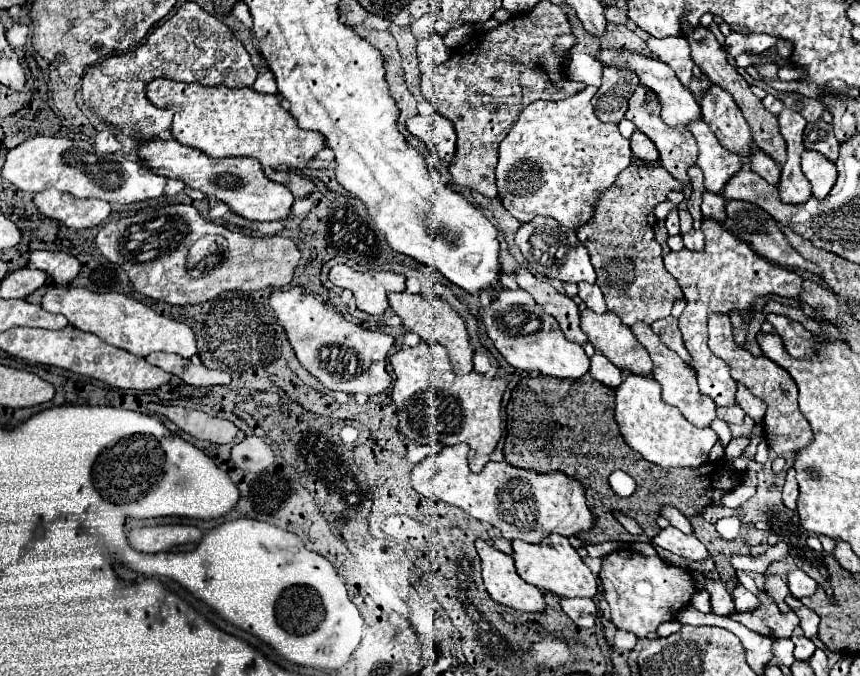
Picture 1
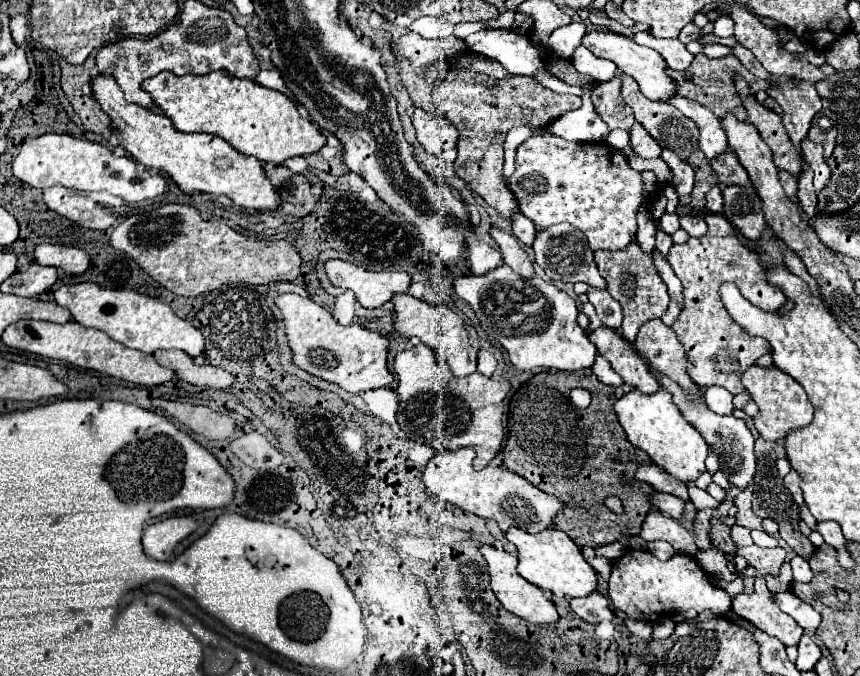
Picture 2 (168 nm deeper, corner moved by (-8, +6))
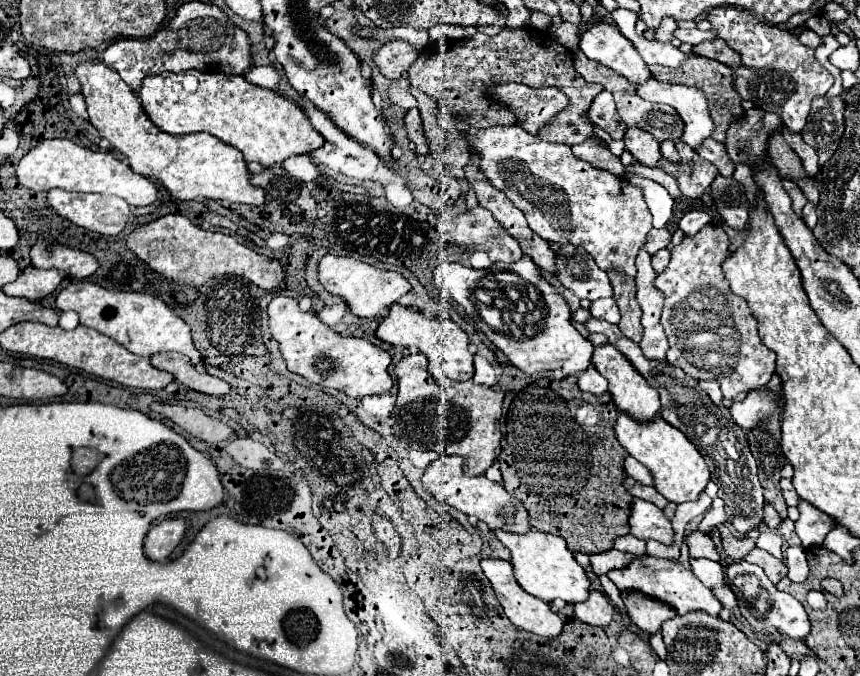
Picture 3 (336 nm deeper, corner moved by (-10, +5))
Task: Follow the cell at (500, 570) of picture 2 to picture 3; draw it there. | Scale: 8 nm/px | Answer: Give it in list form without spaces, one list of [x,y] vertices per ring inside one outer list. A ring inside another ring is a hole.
[[[485,558],[485,560],[481,560],[481,570],[483,570],[483,574],[487,576],[487,580],[491,582],[491,588],[495,590],[497,600],[501,602],[501,606],[503,606],[503,610],[505,610],[505,616],[507,616],[517,628],[527,630],[527,632],[533,632],[533,634],[543,636],[543,638],[555,638],[555,636],[561,634],[561,630],[563,630],[561,618],[559,618],[555,612],[551,612],[551,608],[549,608],[547,602],[537,600],[535,596],[527,594],[527,592],[515,582],[511,562],[507,562],[507,560],[495,560],[495,558]]]

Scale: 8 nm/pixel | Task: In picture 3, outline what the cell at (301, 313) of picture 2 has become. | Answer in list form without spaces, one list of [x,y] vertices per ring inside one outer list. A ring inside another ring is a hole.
[[[275,296],[269,306],[269,332],[279,342],[281,356],[287,370],[307,378],[313,384],[335,388],[349,398],[363,398],[371,394],[385,394],[391,390],[393,380],[387,372],[391,356],[365,338],[343,338],[325,326],[313,312],[301,312],[295,298]]]

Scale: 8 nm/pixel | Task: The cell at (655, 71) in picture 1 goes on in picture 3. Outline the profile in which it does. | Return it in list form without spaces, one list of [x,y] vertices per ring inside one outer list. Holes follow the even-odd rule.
[[[597,22],[587,28],[581,34],[579,48],[589,60],[615,70],[631,84],[643,82],[643,78],[649,74],[649,68],[639,58],[635,46],[631,46],[631,42],[627,42],[627,38],[623,38],[623,34],[619,34],[619,30],[607,22]]]

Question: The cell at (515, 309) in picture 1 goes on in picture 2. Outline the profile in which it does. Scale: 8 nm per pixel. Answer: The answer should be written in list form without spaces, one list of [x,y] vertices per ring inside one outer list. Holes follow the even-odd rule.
[[[501,265],[489,271],[487,275],[459,277],[453,281],[453,285],[455,293],[473,307],[473,311],[481,321],[481,327],[495,337],[495,341],[507,351],[509,361],[517,369],[529,371],[543,367],[543,369],[579,371],[595,363],[597,349],[577,323],[579,309],[575,301],[565,291],[543,281],[541,277],[525,279],[507,265]],[[515,313],[525,313],[529,317],[525,317],[523,323],[515,323],[513,321]]]

